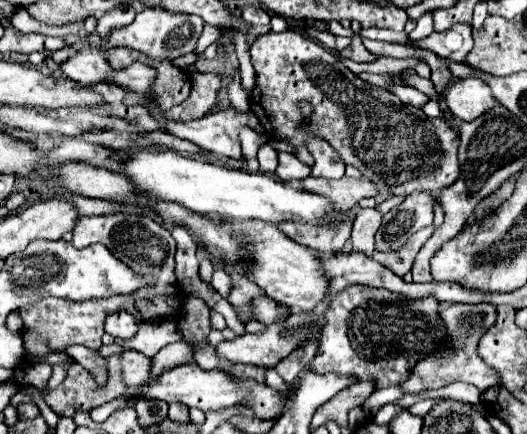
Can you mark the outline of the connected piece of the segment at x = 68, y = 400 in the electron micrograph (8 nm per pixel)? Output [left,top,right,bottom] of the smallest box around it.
[46,354,128,416]

